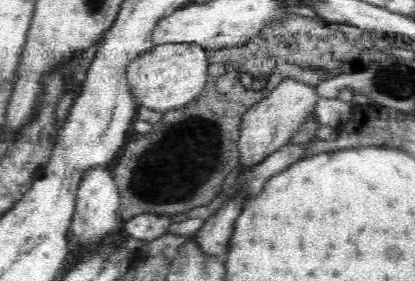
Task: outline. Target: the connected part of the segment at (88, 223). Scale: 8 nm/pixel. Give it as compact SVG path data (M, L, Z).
M106 167L88 168L80 180L75 203L75 214L71 223L72 234L80 245L100 243L102 238L119 224L118 211L121 204L114 178Z

